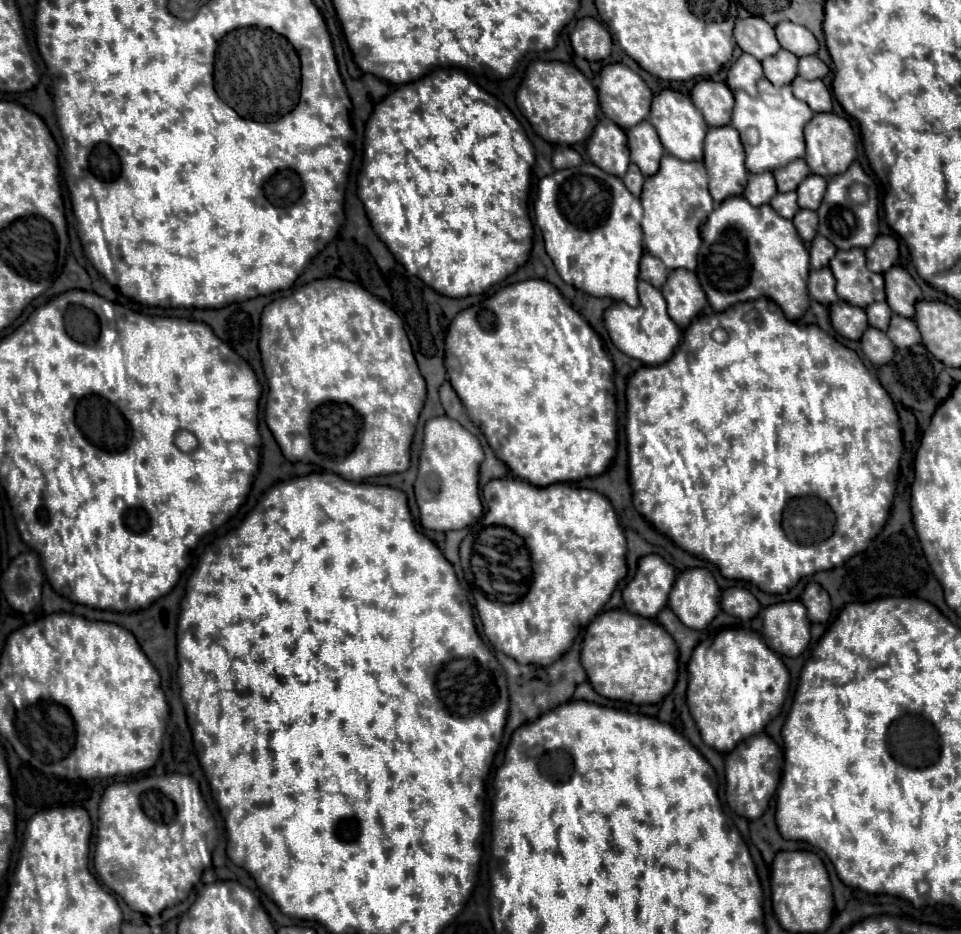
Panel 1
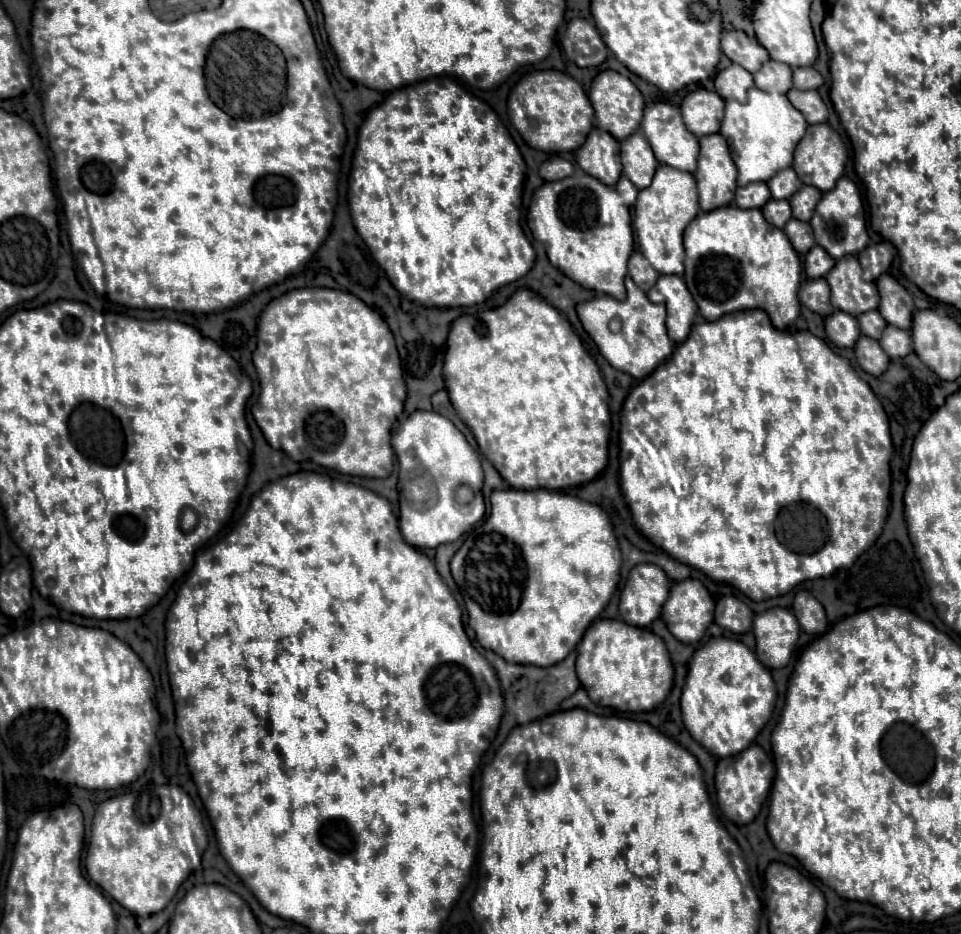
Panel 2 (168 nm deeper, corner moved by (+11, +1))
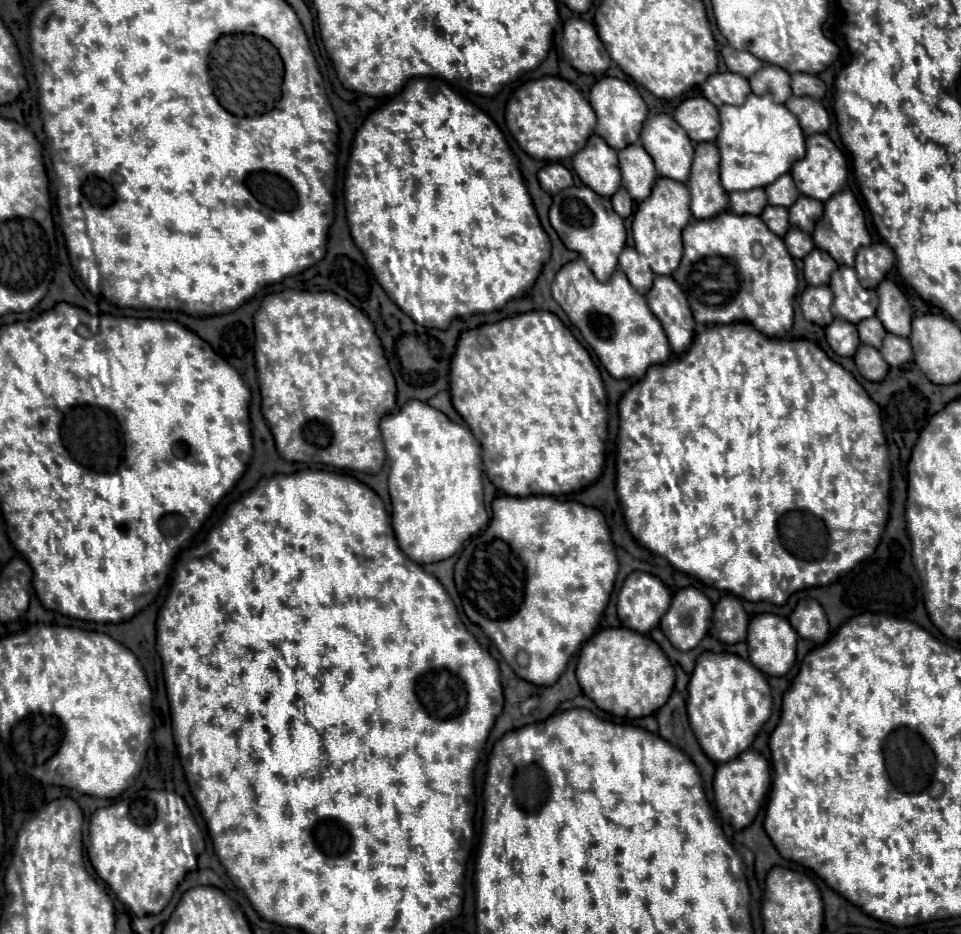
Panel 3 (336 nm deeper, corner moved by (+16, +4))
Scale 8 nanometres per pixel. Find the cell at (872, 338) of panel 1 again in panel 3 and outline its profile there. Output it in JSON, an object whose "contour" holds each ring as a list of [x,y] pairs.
{"contour":[[[860,344],[854,356],[854,362],[860,374],[872,382],[880,382],[888,372],[888,364],[884,364],[884,358],[880,356],[880,352],[876,348],[868,348],[866,344]]]}

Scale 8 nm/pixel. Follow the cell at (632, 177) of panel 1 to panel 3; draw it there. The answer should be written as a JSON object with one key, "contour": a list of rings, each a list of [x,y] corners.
{"contour":[[[620,186],[620,188],[618,188],[618,192],[616,192],[610,200],[612,200],[614,210],[616,210],[622,218],[626,218],[626,216],[630,216],[630,214],[632,214],[634,200],[628,196],[628,192],[624,192],[624,186]]]}

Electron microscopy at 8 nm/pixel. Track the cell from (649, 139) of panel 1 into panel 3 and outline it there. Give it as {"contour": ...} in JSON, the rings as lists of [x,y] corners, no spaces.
{"contour":[[[636,142],[628,148],[622,148],[618,152],[618,158],[622,170],[622,186],[636,202],[648,198],[652,184],[658,176],[648,152],[644,152],[644,148],[640,148],[640,142]]]}

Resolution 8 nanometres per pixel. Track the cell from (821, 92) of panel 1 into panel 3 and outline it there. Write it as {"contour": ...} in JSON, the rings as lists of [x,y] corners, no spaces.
{"contour":[[[790,96],[786,100],[786,108],[798,116],[806,136],[816,132],[826,132],[830,126],[826,108],[818,100],[812,100],[810,96]]]}

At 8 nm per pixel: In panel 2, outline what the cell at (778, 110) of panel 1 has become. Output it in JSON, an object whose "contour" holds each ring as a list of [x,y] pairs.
{"contour":[[[753,87],[749,89],[747,103],[737,103],[735,99],[725,101],[725,117],[719,133],[725,137],[731,159],[737,167],[737,185],[745,187],[755,181],[769,181],[785,167],[791,167],[793,151],[803,139],[805,129],[805,117],[789,103],[785,95],[773,95]]]}

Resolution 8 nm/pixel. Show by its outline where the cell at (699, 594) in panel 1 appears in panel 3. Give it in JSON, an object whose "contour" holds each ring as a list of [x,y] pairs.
{"contour":[[[694,586],[682,588],[672,596],[668,612],[660,620],[662,632],[678,650],[692,650],[708,632],[712,602]]]}

